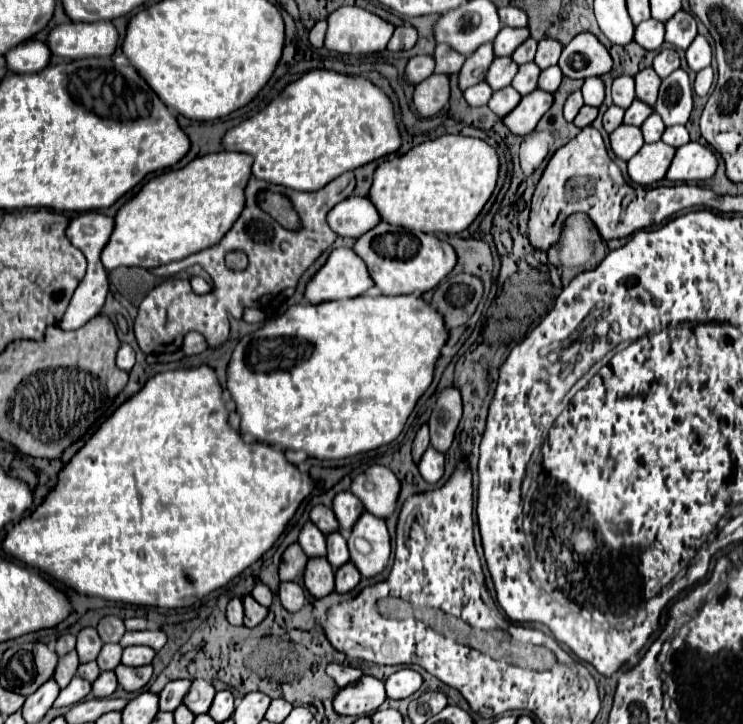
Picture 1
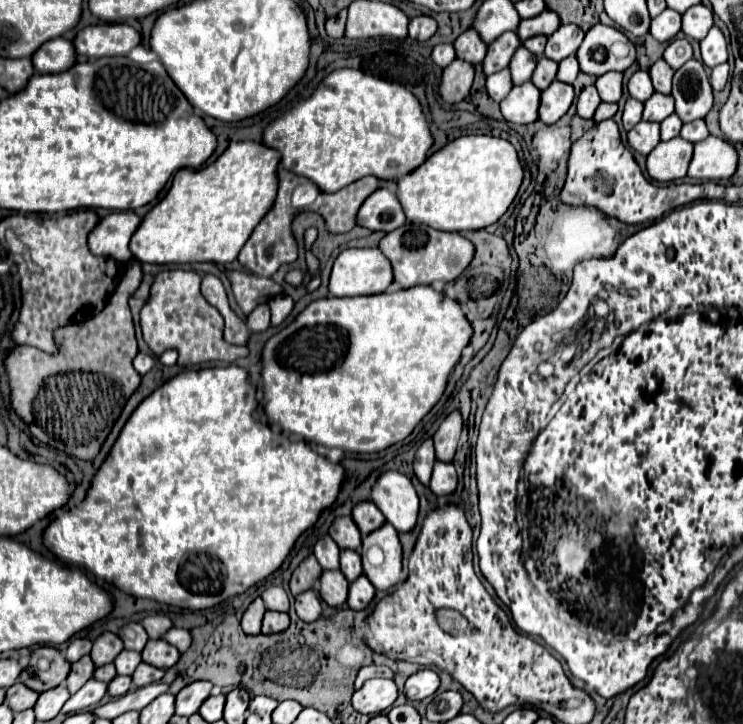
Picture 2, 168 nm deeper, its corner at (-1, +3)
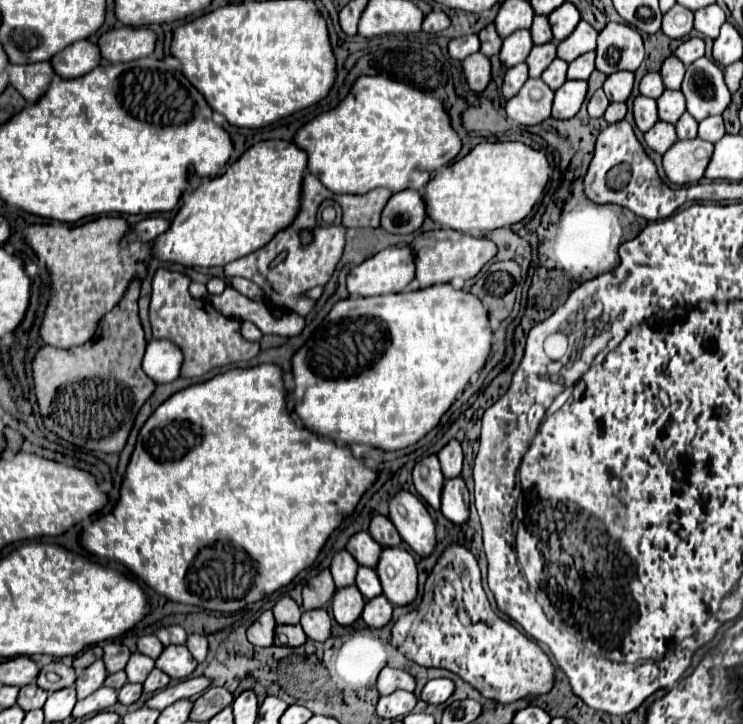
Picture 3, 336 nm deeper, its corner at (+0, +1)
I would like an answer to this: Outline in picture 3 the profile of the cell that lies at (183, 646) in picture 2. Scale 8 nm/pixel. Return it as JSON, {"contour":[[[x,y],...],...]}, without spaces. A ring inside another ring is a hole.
{"contour":[[[191,634],[185,642],[187,650],[191,652],[191,656],[195,656],[197,662],[203,662],[207,656],[207,638],[201,634]]]}

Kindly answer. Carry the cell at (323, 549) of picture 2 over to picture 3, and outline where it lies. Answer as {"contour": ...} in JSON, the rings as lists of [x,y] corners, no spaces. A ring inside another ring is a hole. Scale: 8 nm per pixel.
{"contour":[[[337,550],[331,558],[331,576],[335,580],[337,588],[343,586],[351,586],[355,582],[355,568],[357,568],[357,560],[347,552],[347,550]]]}

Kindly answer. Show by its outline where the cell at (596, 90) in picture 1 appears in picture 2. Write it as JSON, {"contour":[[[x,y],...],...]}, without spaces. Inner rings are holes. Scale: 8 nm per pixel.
{"contour":[[[606,72],[596,80],[602,102],[618,102],[622,96],[622,72]]]}

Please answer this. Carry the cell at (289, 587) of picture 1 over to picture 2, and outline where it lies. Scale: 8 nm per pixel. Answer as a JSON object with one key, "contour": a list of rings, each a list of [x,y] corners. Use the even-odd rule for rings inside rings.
{"contour":[[[308,590],[300,596],[296,596],[296,602],[294,602],[294,608],[298,612],[298,616],[304,620],[304,622],[316,622],[320,616],[322,616],[322,604],[320,604],[320,598]]]}

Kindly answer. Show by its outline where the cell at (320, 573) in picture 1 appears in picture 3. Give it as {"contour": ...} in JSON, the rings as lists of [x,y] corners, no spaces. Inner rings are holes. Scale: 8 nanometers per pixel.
{"contour":[[[355,586],[337,588],[331,600],[331,606],[333,606],[335,620],[343,626],[349,626],[359,618],[363,610],[363,596]]]}

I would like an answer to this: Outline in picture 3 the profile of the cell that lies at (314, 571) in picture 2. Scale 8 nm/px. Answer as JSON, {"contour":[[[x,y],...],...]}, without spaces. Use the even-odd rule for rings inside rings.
{"contour":[[[321,570],[317,576],[309,578],[307,584],[301,590],[303,608],[311,610],[311,608],[327,606],[331,602],[331,598],[333,598],[333,592],[335,592],[335,584],[331,580],[329,570]]]}

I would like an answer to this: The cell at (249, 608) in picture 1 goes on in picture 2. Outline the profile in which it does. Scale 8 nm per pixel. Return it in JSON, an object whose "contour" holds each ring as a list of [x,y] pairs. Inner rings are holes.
{"contour":[[[268,610],[262,622],[262,634],[276,634],[284,632],[290,626],[290,616],[284,612],[272,612]]]}

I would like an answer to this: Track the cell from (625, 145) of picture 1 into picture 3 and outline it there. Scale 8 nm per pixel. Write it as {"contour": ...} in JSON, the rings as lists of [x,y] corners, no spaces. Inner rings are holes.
{"contour":[[[657,122],[651,130],[647,130],[643,134],[643,140],[651,150],[655,150],[657,154],[663,154],[677,140],[675,126],[667,124],[667,122]]]}

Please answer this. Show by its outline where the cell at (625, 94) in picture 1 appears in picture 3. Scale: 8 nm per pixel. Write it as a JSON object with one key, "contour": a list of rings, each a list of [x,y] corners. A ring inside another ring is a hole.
{"contour":[[[647,72],[647,74],[641,78],[641,82],[639,82],[639,92],[641,92],[643,96],[659,98],[659,96],[663,94],[663,90],[665,90],[665,86],[663,86],[663,82],[661,82],[659,72]]]}

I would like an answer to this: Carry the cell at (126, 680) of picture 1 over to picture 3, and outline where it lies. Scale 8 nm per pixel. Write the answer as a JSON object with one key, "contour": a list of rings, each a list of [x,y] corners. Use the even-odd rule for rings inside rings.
{"contour":[[[153,668],[151,674],[147,676],[147,680],[143,682],[143,690],[145,692],[157,692],[157,690],[165,688],[169,682],[171,682],[171,678],[165,672],[161,672],[159,668]]]}

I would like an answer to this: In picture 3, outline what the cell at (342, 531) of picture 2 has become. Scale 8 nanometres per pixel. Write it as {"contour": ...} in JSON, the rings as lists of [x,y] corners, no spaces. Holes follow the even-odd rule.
{"contour":[[[357,532],[347,540],[345,550],[359,560],[359,564],[375,568],[375,560],[379,560],[379,544],[369,536],[369,532]]]}

